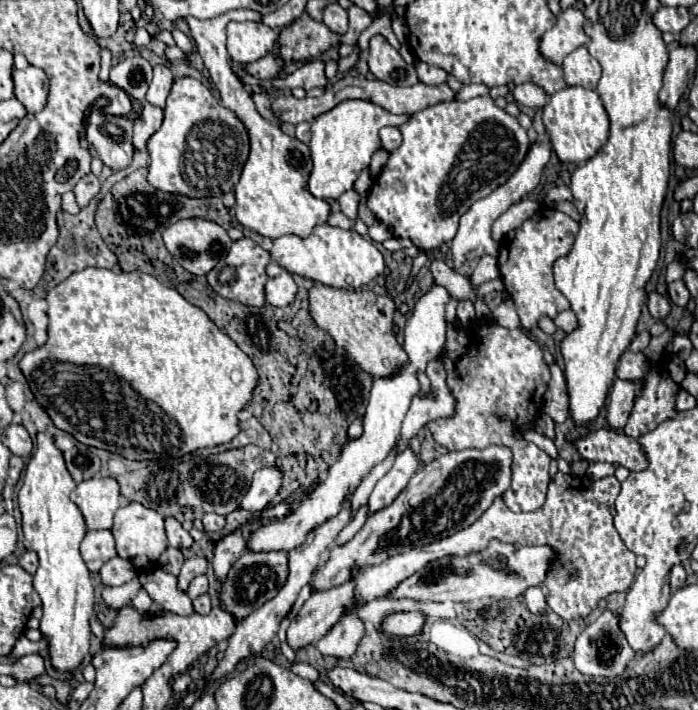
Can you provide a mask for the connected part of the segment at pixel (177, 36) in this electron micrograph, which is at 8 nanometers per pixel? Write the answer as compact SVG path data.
M173 29L173 31L171 31L171 35L173 35L173 39L175 39L175 43L177 43L177 47L179 47L181 51L185 51L185 53L191 53L191 51L195 49L195 45L189 41L189 37L187 37L183 31L179 31L179 29Z

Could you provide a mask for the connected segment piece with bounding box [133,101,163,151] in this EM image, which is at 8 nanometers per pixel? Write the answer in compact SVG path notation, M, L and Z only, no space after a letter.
M143 103L143 113L139 119L135 119L135 127L133 127L133 147L135 151L145 149L149 137L161 127L163 121L163 111L151 103Z

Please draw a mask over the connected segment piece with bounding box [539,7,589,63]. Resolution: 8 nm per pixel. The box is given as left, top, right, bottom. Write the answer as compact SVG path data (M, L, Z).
M569 7L557 15L557 23L553 29L549 29L541 39L541 53L553 61L561 63L565 55L575 51L577 47L585 45L589 37L583 31L585 15L579 7Z

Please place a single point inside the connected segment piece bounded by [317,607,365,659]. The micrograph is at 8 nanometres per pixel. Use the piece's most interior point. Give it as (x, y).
(341, 642)

